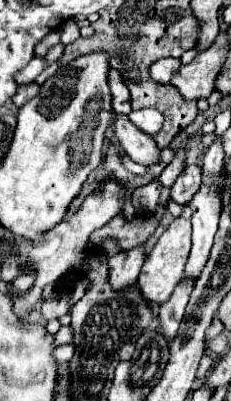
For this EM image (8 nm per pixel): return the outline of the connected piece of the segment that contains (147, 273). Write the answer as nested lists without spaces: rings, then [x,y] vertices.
[[[174,218],[174,222],[164,230],[164,234],[158,238],[156,246],[148,254],[148,260],[144,260],[144,266],[138,276],[138,286],[142,290],[142,296],[150,304],[162,304],[166,298],[170,298],[172,290],[178,286],[182,278],[182,270],[186,264],[186,258],[190,254],[190,234],[192,234],[192,224],[186,218]]]

